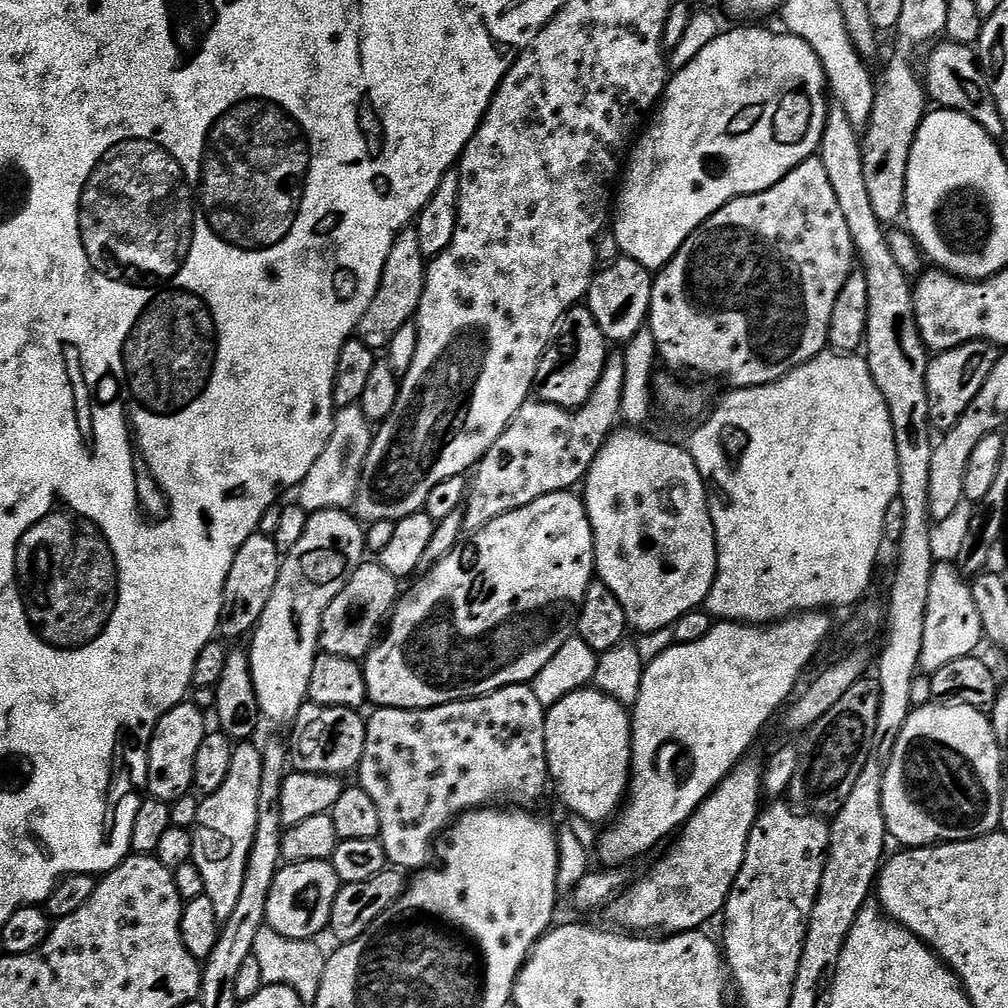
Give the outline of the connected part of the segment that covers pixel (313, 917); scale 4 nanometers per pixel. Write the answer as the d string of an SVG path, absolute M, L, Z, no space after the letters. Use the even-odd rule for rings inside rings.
M331 862L285 863L270 886L270 898L266 902L267 927L278 934L295 940L312 940L320 931L325 931L330 922L330 910L340 889L340 879Z

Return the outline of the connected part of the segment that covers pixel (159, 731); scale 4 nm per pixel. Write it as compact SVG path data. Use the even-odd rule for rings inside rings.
M190 702L179 704L177 708L170 709L160 719L148 747L148 787L146 792L151 799L171 802L189 795L190 789L193 787L194 758L198 754L198 746L202 746L202 738L207 736L210 731L210 725L204 720L207 720L205 713Z

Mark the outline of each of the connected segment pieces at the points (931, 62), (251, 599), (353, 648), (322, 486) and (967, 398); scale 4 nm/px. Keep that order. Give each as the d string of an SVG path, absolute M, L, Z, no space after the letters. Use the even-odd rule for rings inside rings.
M940 42L927 56L928 65L923 65L922 79L929 101L949 112L966 114L971 120L978 122L978 126L982 126L982 130L986 130L989 136L1000 138L1006 132L1006 126L1002 122L1002 114L996 108L988 78L978 63L977 53L966 44Z
M257 534L242 542L238 554L234 554L234 566L230 566L230 574L226 578L222 594L218 632L225 641L236 642L232 640L239 636L247 637L255 629L262 618L262 610L266 610L266 602L270 602L270 594L274 594L274 582L278 582L281 563L282 553L273 537Z
M378 562L360 564L358 570L354 570L350 582L342 586L342 594L338 594L338 598L326 606L320 627L321 649L330 654L338 654L338 658L363 661L376 647L378 637L392 615L392 609L402 592L400 584L398 577L390 574L390 570Z
M357 406L341 408L335 413L332 422L332 433L328 439L326 450L318 454L318 462L310 466L310 474L298 485L298 503L309 514L321 512L327 508L351 509L356 502L356 491L360 485L360 475L368 457L374 435L373 425L366 414Z
M971 340L954 350L935 353L929 359L926 394L930 402L933 429L947 430L955 426L958 418L966 414L966 406L978 398L978 390L982 390L986 378L990 378L990 370L994 370L999 357L997 345L988 340Z

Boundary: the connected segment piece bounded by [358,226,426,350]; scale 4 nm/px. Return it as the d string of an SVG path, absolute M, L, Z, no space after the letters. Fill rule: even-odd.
M409 226L396 235L396 241L390 250L390 258L386 258L386 266L382 270L378 294L374 294L374 302L370 302L370 310L366 310L360 323L358 339L366 342L366 346L371 348L387 349L394 334L398 334L402 326L413 323L422 302L425 275L426 257L422 254L422 245L418 243L415 227Z

